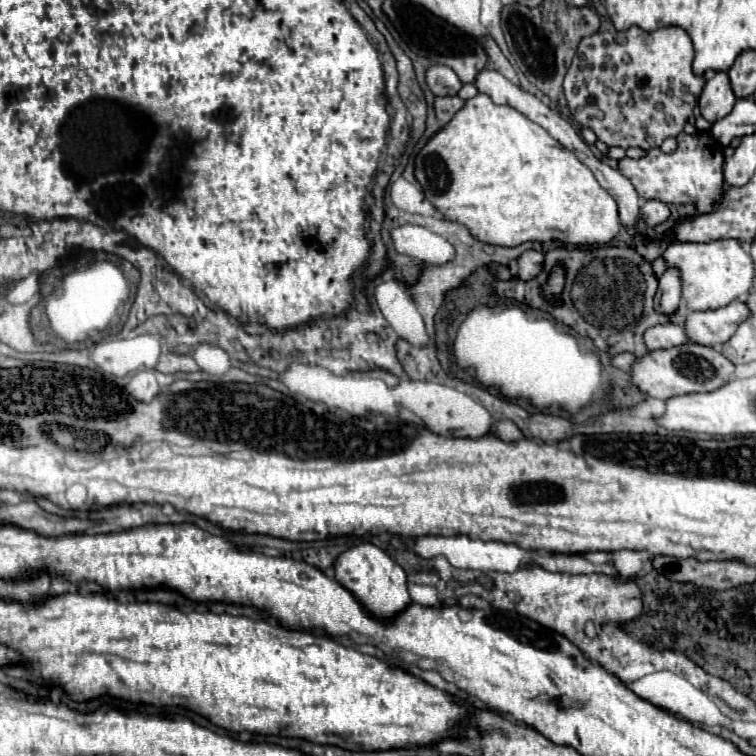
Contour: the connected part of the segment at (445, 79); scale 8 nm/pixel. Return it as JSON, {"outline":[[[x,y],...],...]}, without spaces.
{"outline":[[[431,66],[427,70],[427,86],[435,96],[457,96],[463,84],[449,66]]]}

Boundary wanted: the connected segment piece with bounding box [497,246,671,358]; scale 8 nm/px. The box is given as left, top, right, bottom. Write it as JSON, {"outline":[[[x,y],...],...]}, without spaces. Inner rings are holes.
{"outline":[[[593,246],[593,248],[557,248],[545,254],[545,276],[533,278],[529,282],[499,282],[501,294],[515,298],[525,306],[551,312],[555,320],[571,326],[577,334],[589,336],[599,350],[609,354],[631,352],[635,356],[649,354],[643,334],[647,328],[657,324],[667,324],[671,318],[667,314],[655,312],[653,298],[657,292],[657,278],[653,274],[651,262],[637,254],[635,248],[615,248],[615,246]],[[553,268],[565,268],[565,288],[559,300],[551,302],[543,294],[545,276]]]}

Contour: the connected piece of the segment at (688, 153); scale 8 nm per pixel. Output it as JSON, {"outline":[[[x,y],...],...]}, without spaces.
{"outline":[[[681,132],[677,136],[677,150],[673,154],[665,154],[661,148],[651,148],[639,159],[623,158],[617,168],[631,180],[639,198],[655,198],[667,204],[693,204],[699,214],[711,214],[725,194],[723,162],[723,148],[711,138],[709,132]]]}

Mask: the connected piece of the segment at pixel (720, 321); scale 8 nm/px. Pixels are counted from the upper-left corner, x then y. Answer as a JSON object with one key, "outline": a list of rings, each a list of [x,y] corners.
{"outline":[[[735,300],[725,308],[707,310],[707,312],[691,312],[685,318],[685,332],[691,342],[703,346],[715,346],[719,342],[727,342],[737,326],[747,320],[749,308],[743,300]]]}

